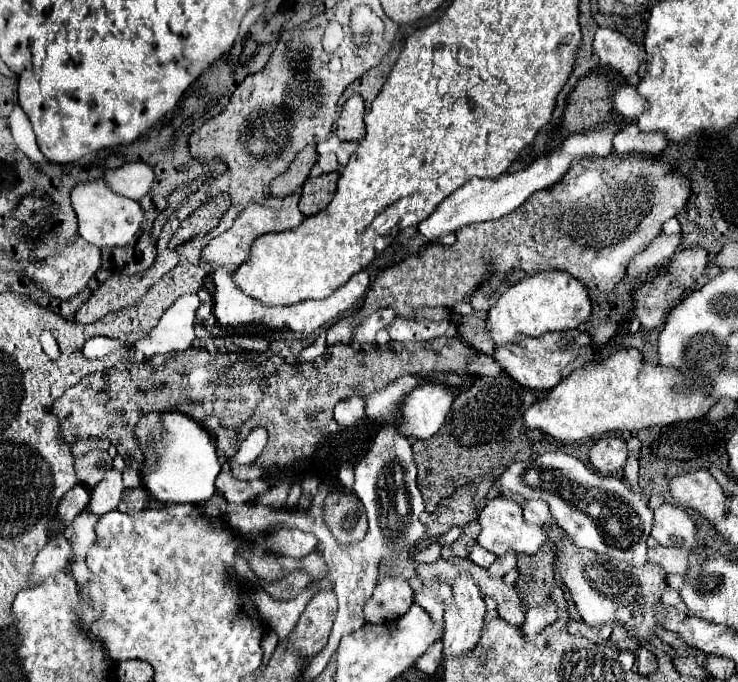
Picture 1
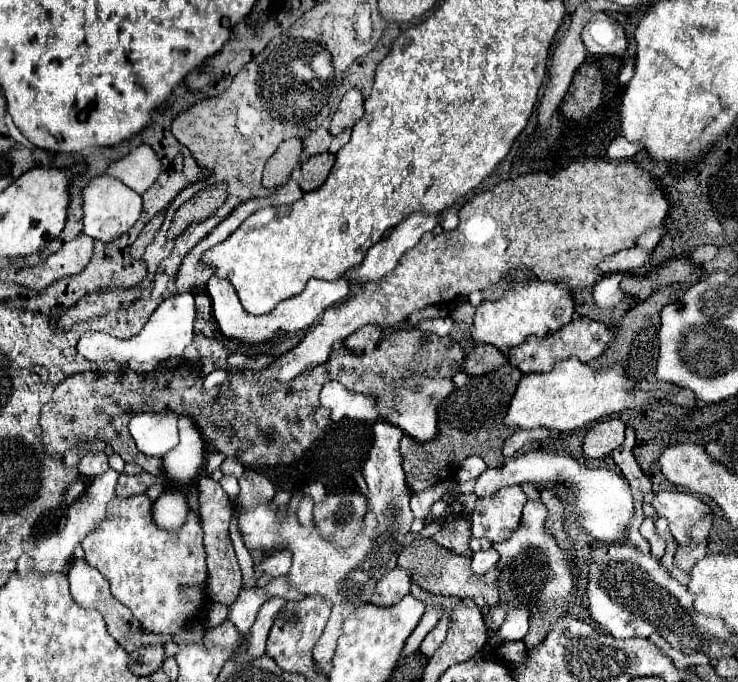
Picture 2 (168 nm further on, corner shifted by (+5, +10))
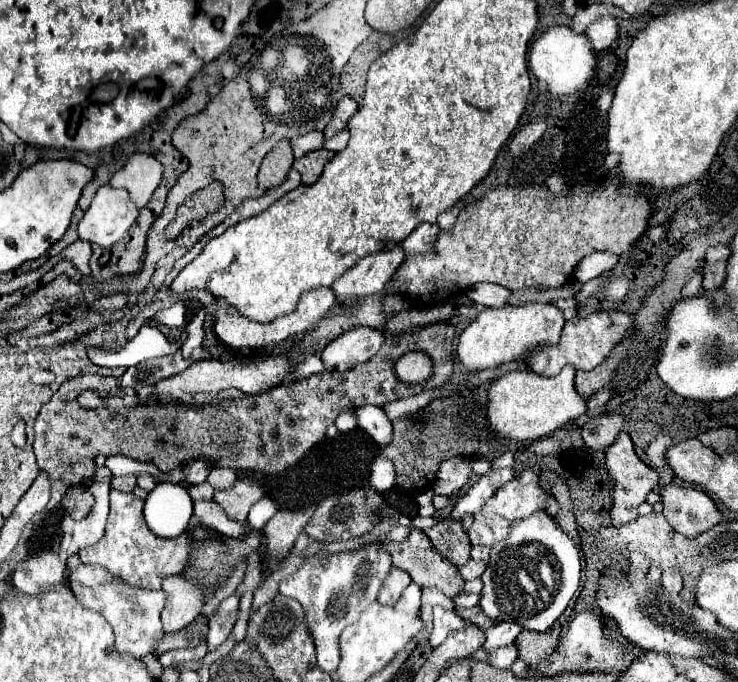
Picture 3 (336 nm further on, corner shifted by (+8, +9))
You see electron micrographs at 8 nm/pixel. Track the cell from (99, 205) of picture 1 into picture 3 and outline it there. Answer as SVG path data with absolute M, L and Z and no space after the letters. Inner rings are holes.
M101 186L79 222L79 238L109 248L119 242L137 220L137 206L129 200L127 190Z

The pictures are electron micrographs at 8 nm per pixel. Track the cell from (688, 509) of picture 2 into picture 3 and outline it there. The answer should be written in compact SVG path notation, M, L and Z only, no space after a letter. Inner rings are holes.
M667 486L661 490L661 500L669 524L689 538L695 538L721 522L721 512L703 490Z

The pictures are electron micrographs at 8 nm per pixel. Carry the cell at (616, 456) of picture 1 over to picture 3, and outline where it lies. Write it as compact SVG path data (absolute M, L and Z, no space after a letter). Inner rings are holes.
M599 414L593 416L587 424L583 424L581 436L591 450L605 450L617 438L621 426L623 426L623 418L619 414Z

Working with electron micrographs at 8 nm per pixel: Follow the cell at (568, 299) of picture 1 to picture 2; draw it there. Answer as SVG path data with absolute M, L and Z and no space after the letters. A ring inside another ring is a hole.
M524 279L524 281L512 283L510 289L500 299L482 301L476 307L472 339L476 343L488 343L504 351L514 345L520 345L528 335L544 337L558 331L560 327L572 321L572 315L574 315L574 297L566 281Z

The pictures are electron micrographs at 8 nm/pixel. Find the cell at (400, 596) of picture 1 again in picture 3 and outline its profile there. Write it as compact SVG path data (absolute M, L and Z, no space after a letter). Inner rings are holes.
M391 568L391 572L387 574L387 578L385 578L385 582L383 582L381 590L379 590L377 600L381 604L395 604L409 584L411 584L411 578L409 578L407 572L403 572L399 568Z

